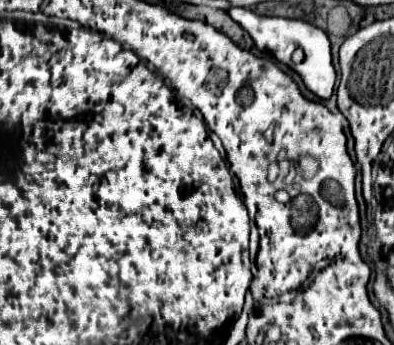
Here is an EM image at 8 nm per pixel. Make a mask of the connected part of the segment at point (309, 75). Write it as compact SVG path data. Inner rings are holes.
M230 8L228 14L232 16L232 20L236 20L240 26L246 28L246 32L256 42L258 50L270 52L278 62L296 70L302 76L302 80L304 80L304 84L308 86L310 92L314 92L320 98L330 98L332 96L334 82L336 82L336 72L332 68L330 40L325 31L302 19L262 16L262 14L256 14L256 12L248 10L248 8ZM296 48L302 48L302 52L304 52L304 60L298 62L298 64L292 62L292 54L294 54Z

